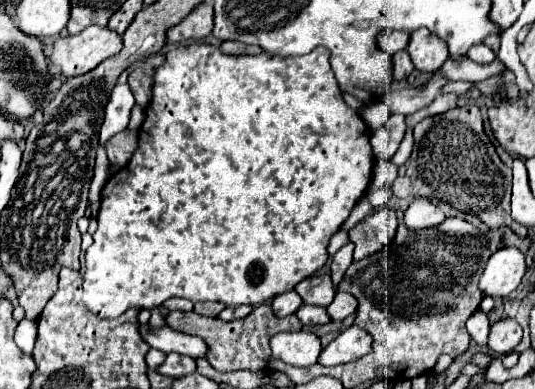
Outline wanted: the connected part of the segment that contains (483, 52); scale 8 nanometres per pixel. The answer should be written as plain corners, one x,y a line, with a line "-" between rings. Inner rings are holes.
480,44
480,46
472,46
472,48
468,50
466,56
468,56
470,60
474,60
476,64
490,64
490,62
496,60
496,54
494,54
488,46
484,46
484,44

